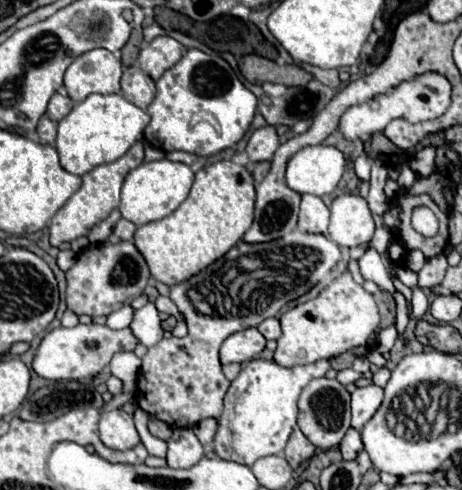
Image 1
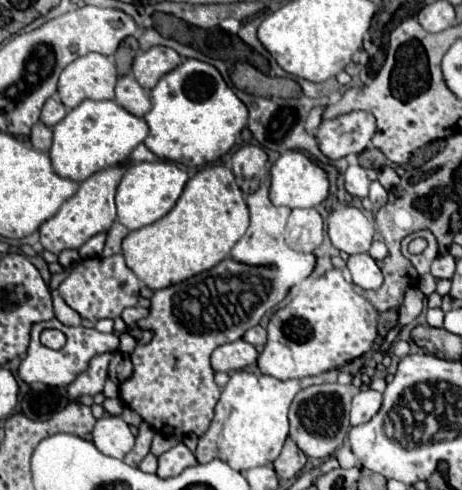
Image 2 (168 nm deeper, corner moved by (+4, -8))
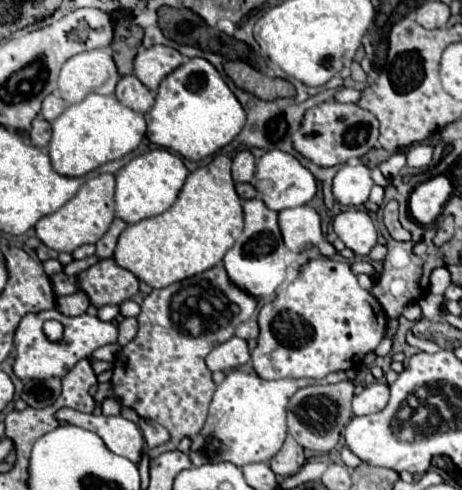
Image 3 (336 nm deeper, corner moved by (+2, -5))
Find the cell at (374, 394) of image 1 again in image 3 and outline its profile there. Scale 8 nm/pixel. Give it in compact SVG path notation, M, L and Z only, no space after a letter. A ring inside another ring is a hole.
M372 383L364 387L360 395L354 397L352 409L356 415L370 415L382 411L388 403L388 385L386 383Z

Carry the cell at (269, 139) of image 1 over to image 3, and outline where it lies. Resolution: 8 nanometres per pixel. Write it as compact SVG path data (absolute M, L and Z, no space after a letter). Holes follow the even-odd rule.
M240 151L234 159L232 159L232 179L236 183L250 183L254 177L254 157L250 151Z

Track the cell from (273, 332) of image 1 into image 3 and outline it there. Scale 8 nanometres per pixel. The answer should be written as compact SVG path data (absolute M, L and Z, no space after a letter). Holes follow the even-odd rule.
M248 319L248 321L244 321L244 323L240 323L238 327L236 327L236 337L242 337L242 339L256 339L258 337L258 323L256 323L256 319Z

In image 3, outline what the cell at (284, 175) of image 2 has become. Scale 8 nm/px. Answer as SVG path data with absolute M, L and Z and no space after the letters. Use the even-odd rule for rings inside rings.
M272 149L272 151L266 151L256 163L254 189L258 191L258 197L266 203L268 209L282 211L282 209L288 209L288 207L306 205L316 195L318 185L316 185L314 175L306 167L302 167L300 161L294 155Z

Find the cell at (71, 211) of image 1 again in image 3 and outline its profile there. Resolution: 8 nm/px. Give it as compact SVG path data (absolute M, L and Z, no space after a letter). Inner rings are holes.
M102 173L94 179L88 179L78 193L56 213L42 217L36 225L36 237L50 249L54 251L66 251L72 253L76 247L86 245L86 243L96 243L106 229L110 227L114 219L114 175L112 173Z

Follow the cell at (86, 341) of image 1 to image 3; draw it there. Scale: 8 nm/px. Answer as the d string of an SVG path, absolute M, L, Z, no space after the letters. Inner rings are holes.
M48 309L40 313L28 313L14 335L14 347L16 347L16 361L14 361L14 375L18 379L50 379L50 377L64 377L80 359L90 357L94 349L116 343L118 339L118 327L114 323L100 321L98 317L92 317L88 313L68 317L60 313L58 309ZM46 319L56 319L64 325L64 337L60 341L48 341L48 337L42 331L42 323Z

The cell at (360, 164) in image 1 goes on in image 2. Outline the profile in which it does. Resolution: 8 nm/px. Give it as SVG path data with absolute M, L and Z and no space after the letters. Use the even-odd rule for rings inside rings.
M348 166L344 172L344 188L358 198L368 196L368 188L370 188L370 180L366 176L366 170L362 166Z

